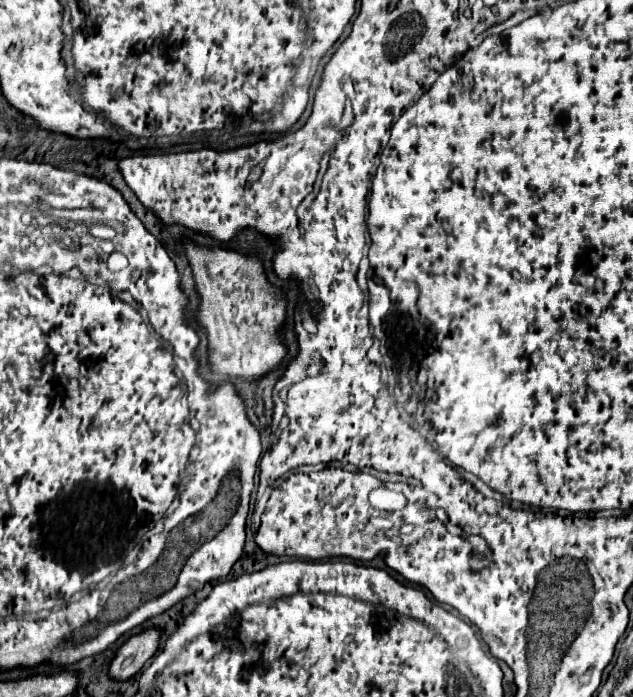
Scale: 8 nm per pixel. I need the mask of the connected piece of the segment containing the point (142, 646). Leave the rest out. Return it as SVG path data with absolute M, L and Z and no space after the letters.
M146 628L130 636L114 656L110 676L114 680L130 680L134 674L138 674L144 668L144 664L158 652L160 638L160 628Z

